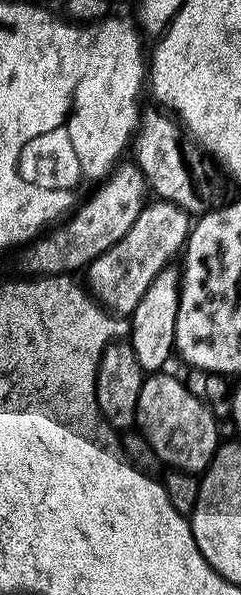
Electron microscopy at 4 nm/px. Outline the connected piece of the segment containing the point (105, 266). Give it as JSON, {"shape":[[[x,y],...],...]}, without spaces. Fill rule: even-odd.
{"shape":[[[166,200],[147,203],[128,234],[87,265],[84,272],[87,291],[101,306],[115,315],[129,316],[156,274],[173,261],[171,259],[177,251],[179,253],[185,247],[191,227],[191,215],[174,203]]]}

